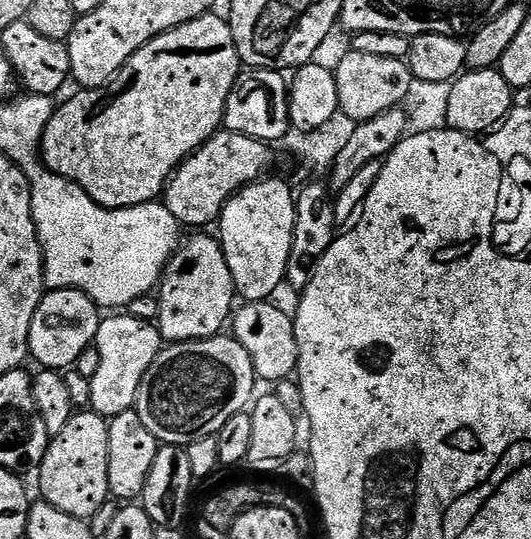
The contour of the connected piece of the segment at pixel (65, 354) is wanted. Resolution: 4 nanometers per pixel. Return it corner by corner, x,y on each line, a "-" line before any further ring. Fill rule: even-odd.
54,289
48,290
34,312
33,322
29,329
28,354
30,358
38,362
40,368
65,371
72,368
72,365
94,342
99,325
102,321
101,311
94,301
89,299
83,292
76,289

